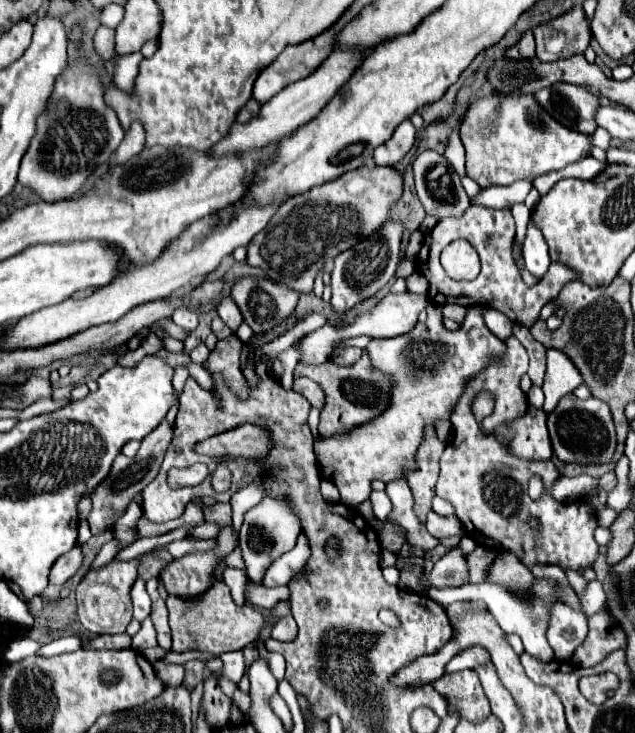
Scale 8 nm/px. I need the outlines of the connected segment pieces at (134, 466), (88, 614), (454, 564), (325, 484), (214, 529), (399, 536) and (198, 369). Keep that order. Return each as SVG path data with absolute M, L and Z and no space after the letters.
M163 420L149 436L143 438L141 442L141 448L137 452L135 458L127 458L123 454L117 456L117 462L113 464L113 470L109 472L109 478L105 478L105 482L101 482L101 488L95 490L95 494L91 496L93 500L93 512L89 516L89 526L91 526L91 532L93 534L101 534L101 532L107 532L107 528L111 530L117 522L117 518L121 518L129 506L129 502L143 492L143 488L159 474L159 468L161 468L161 462L163 462L163 456L167 452L167 446L173 438L173 426Z
M111 560L107 566L101 566L97 570L91 570L87 574L87 580L81 582L81 588L77 588L77 616L83 628L87 628L91 634L117 634L125 632L127 624L133 618L131 602L129 602L129 586L137 578L137 566L141 560Z
M455 548L434 564L430 574L424 573L420 582L428 591L431 588L459 588L466 585L467 580L469 580L467 554L461 548Z
M324 478L321 479L320 492L325 501L329 503L339 503L340 494L334 484Z
M204 522L202 525L195 527L187 534L187 538L213 539L216 538L220 528L215 523Z
M387 521L384 522L383 530L378 537L382 548L395 554L400 551L401 547L405 543L405 532L403 532L403 530L398 526Z
M187 366L189 368L189 374L199 382L199 386L201 388L205 388L205 390L215 390L215 386L213 386L213 378L211 378L211 374L203 368L203 366Z

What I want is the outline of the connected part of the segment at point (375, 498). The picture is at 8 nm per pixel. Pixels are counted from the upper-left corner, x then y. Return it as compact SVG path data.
M373 490L371 492L371 504L373 504L373 512L379 520L385 520L389 510L391 510L391 502L389 496L385 494L385 490Z

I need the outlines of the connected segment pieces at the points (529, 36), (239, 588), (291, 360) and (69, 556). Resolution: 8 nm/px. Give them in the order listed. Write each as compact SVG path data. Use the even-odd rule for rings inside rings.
M531 30L523 32L523 36L519 38L519 42L513 44L513 46L509 46L509 48L505 50L505 56L507 56L507 58L531 58L531 56L535 56L533 32L531 32Z
M227 568L223 572L223 582L231 588L231 596L237 605L242 605L244 598L245 572L239 568Z
M301 338L295 340L285 352L277 354L277 360L283 364L283 374L281 374L283 378L281 378L281 384L283 384L285 388L291 388L291 386L293 386L293 370L295 370L295 366L299 364L299 358L301 358L297 344L301 344Z
M73 546L73 550L69 550L67 554L63 554L61 558L57 558L57 562L53 564L51 570L51 584L59 584L63 586L83 564L83 554L81 554L81 546Z

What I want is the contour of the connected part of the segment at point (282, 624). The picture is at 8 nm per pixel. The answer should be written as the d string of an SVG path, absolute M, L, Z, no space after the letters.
M281 616L279 622L273 626L273 634L271 634L275 640L281 640L281 642L291 642L297 638L297 624L293 620L293 616Z

